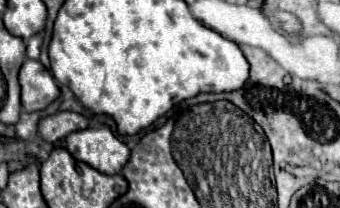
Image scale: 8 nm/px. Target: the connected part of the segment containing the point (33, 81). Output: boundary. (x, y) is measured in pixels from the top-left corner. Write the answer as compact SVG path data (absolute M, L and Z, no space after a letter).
M26 60L22 64L20 86L22 86L22 106L26 112L44 110L60 94L54 76L38 60Z

